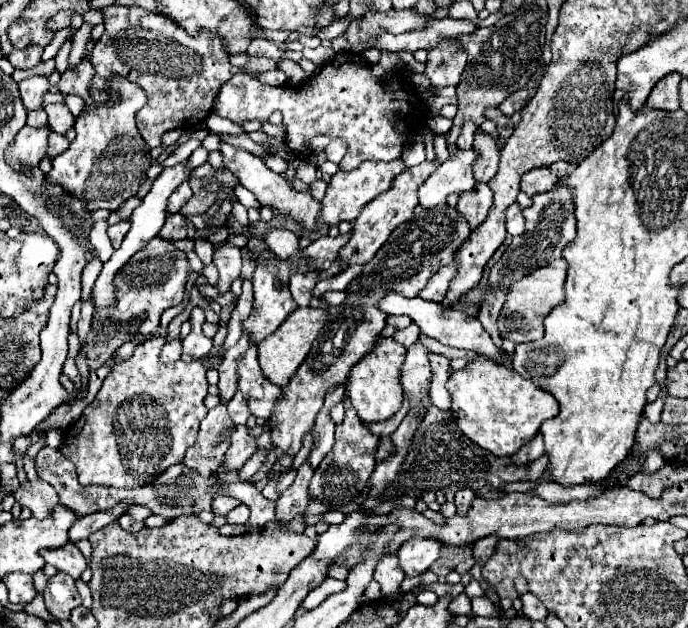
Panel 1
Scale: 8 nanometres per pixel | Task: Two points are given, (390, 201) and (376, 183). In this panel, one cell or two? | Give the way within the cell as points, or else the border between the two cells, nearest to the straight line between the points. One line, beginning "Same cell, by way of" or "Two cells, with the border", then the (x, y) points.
Two cells, with the border (355, 221), (367, 204), (370, 204), (377, 196), (383, 195), (383, 192), (391, 190), (395, 178), (401, 172), (407, 170), (408, 167)

